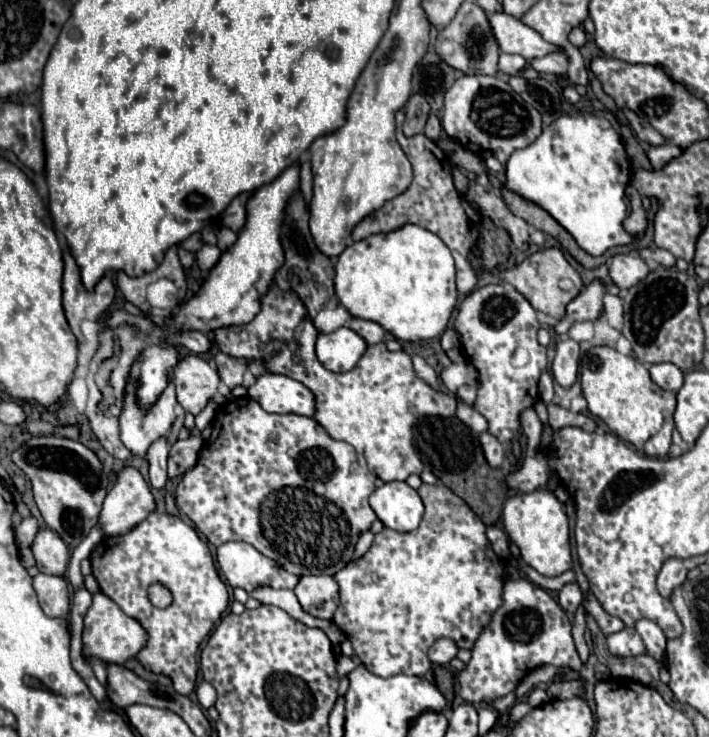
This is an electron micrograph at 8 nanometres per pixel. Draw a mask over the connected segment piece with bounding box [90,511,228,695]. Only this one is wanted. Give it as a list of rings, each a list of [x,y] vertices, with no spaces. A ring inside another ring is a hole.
[[[154,511],[130,533],[104,537],[94,547],[90,561],[100,591],[148,633],[146,645],[136,655],[138,663],[156,675],[170,677],[178,693],[190,695],[196,689],[198,647],[228,607],[228,591],[218,577],[208,543],[182,519]],[[152,583],[170,589],[172,605],[158,609],[150,603],[148,587]]]

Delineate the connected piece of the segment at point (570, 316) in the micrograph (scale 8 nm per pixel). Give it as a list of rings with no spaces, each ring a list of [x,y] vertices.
[[[598,279],[592,281],[586,289],[582,289],[582,293],[574,301],[570,301],[566,309],[566,317],[556,323],[556,333],[566,335],[568,329],[578,321],[596,321],[604,313],[604,301],[602,301],[604,293],[618,295],[620,289],[614,283],[604,285]]]

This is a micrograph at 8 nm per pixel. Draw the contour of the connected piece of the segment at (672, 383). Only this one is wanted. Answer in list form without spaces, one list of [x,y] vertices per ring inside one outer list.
[[[656,363],[656,365],[652,365],[650,367],[650,377],[652,377],[652,381],[660,387],[660,389],[664,389],[664,391],[678,391],[680,387],[682,387],[682,383],[684,383],[684,375],[682,375],[682,371],[676,367],[676,365],[672,365],[672,363]]]

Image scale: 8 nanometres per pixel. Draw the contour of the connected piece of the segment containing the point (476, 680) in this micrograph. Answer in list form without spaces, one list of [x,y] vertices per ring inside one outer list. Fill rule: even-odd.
[[[526,577],[506,581],[504,605],[478,637],[470,663],[458,673],[460,697],[466,703],[492,705],[492,701],[514,691],[522,677],[540,665],[570,665],[574,671],[580,671],[582,661],[572,641],[570,619],[546,589],[530,583]]]

